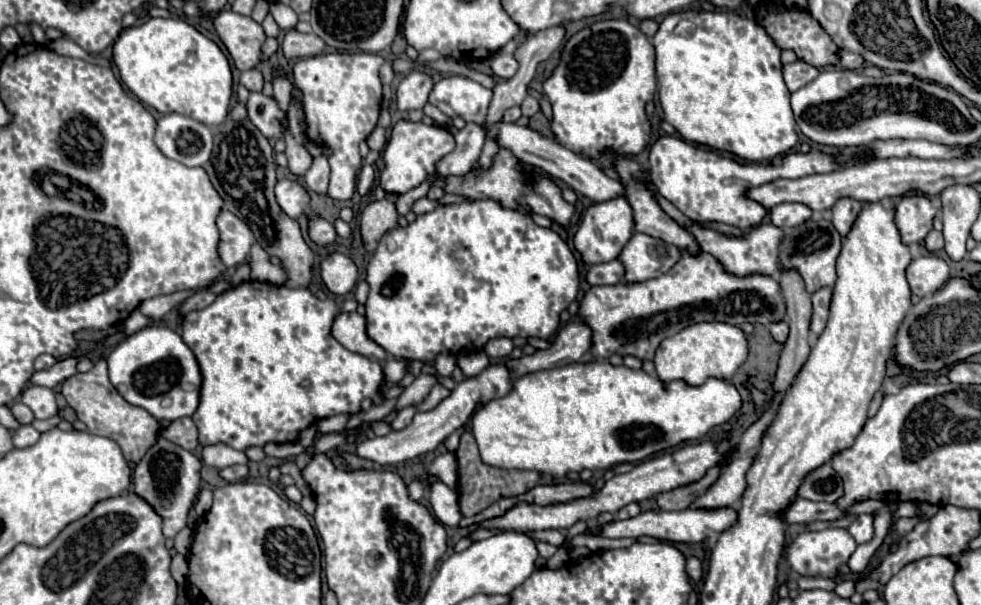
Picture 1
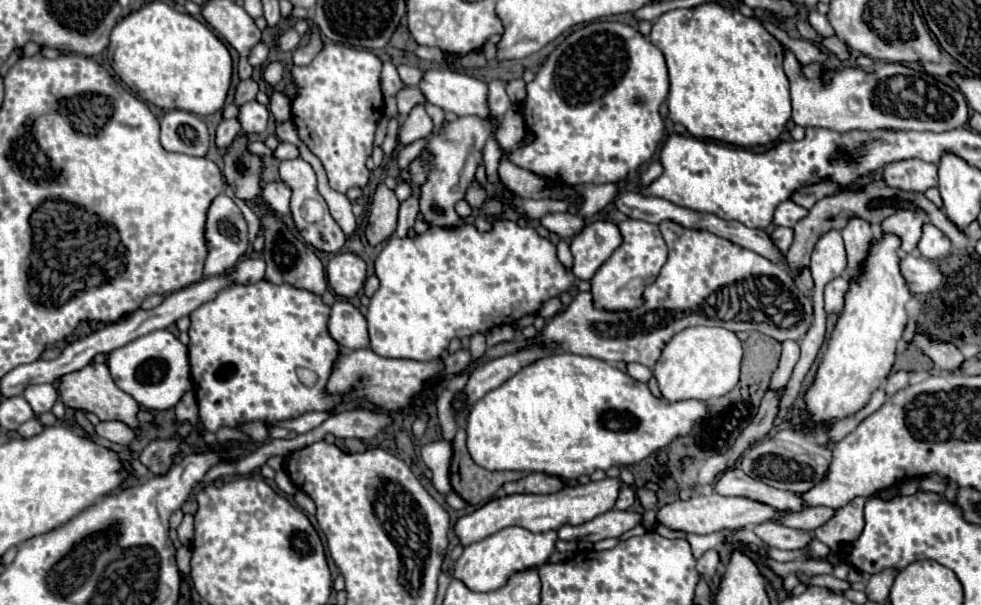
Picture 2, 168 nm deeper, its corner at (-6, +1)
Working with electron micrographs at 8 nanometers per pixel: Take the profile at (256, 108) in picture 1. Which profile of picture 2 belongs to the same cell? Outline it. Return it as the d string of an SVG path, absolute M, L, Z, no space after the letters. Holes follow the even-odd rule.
M249 101L247 105L239 107L239 115L237 115L243 133L247 135L259 135L267 129L267 121L269 121L269 109L265 105L259 105L257 101Z

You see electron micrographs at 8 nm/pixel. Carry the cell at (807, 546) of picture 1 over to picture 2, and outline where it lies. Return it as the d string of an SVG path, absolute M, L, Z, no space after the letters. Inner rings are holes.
M765 521L753 527L755 535L759 535L767 545L777 547L777 549L801 549L811 541L809 531L799 531L799 529L789 529L785 525L779 525L775 521Z

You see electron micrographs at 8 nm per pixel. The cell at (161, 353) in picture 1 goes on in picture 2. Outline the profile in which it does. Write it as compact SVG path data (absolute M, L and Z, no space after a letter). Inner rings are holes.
M167 329L151 331L107 355L107 365L119 389L129 393L147 409L165 411L177 405L181 395L191 389L191 371L187 347Z

